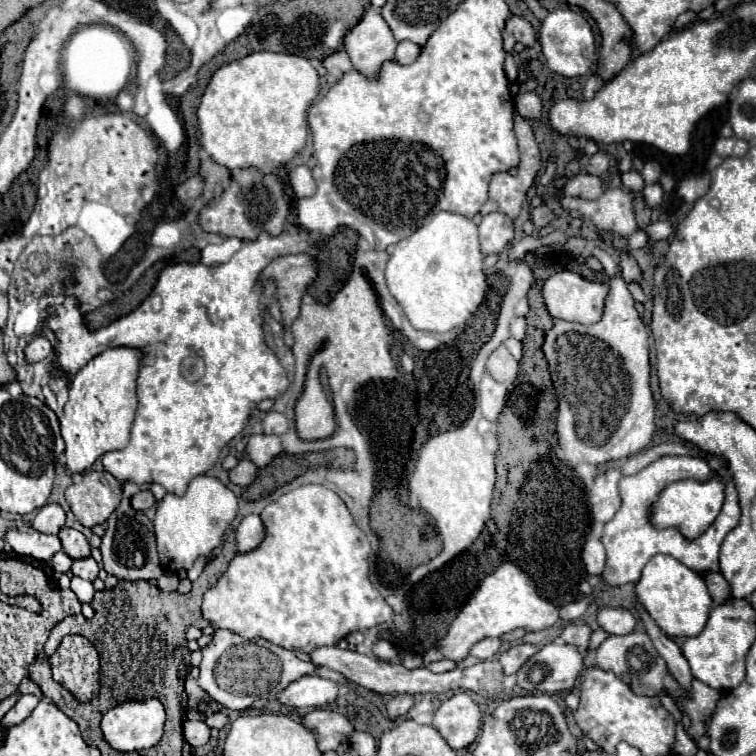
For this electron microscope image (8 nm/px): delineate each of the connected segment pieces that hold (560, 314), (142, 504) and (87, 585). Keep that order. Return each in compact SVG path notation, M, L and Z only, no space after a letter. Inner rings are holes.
M563 270L553 273L545 281L543 299L545 299L547 311L551 313L553 319L565 319L565 321L575 321L575 323L597 323L603 315L603 301L607 297L607 291L609 291L607 283L587 281L579 273Z
M139 491L137 495L131 497L131 507L137 509L137 511L145 511L145 509L153 507L155 503L157 503L157 501L155 501L155 497L153 497L151 491Z
M73 577L71 579L71 591L77 595L77 599L81 603L89 603L93 599L93 583L91 581L85 581L85 579L79 579L79 577Z

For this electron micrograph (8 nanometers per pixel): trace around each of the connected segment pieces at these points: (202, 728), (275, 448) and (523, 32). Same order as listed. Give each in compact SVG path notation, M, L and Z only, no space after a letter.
M183 721L183 737L191 747L201 747L209 741L209 727L203 721Z
M253 435L247 443L247 457L257 467L265 467L273 457L281 453L281 449L281 439L277 435Z
M511 17L507 21L507 27L503 31L503 41L505 41L505 51L513 53L513 45L519 41L525 47L531 47L533 43L537 43L537 33L533 31L533 27L529 25L529 21L525 21L523 17Z

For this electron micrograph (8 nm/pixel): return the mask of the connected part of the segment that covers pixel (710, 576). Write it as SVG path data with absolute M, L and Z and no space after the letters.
M705 571L703 581L707 583L707 589L715 603L723 603L729 599L729 583L715 571Z

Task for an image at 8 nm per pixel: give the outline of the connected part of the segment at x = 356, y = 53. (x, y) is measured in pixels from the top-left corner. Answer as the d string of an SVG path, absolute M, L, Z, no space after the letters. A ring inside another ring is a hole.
M373 7L365 9L357 27L351 27L343 39L343 49L347 51L353 67L369 77L377 73L383 61L393 59L395 47L397 41L393 39L389 25Z

